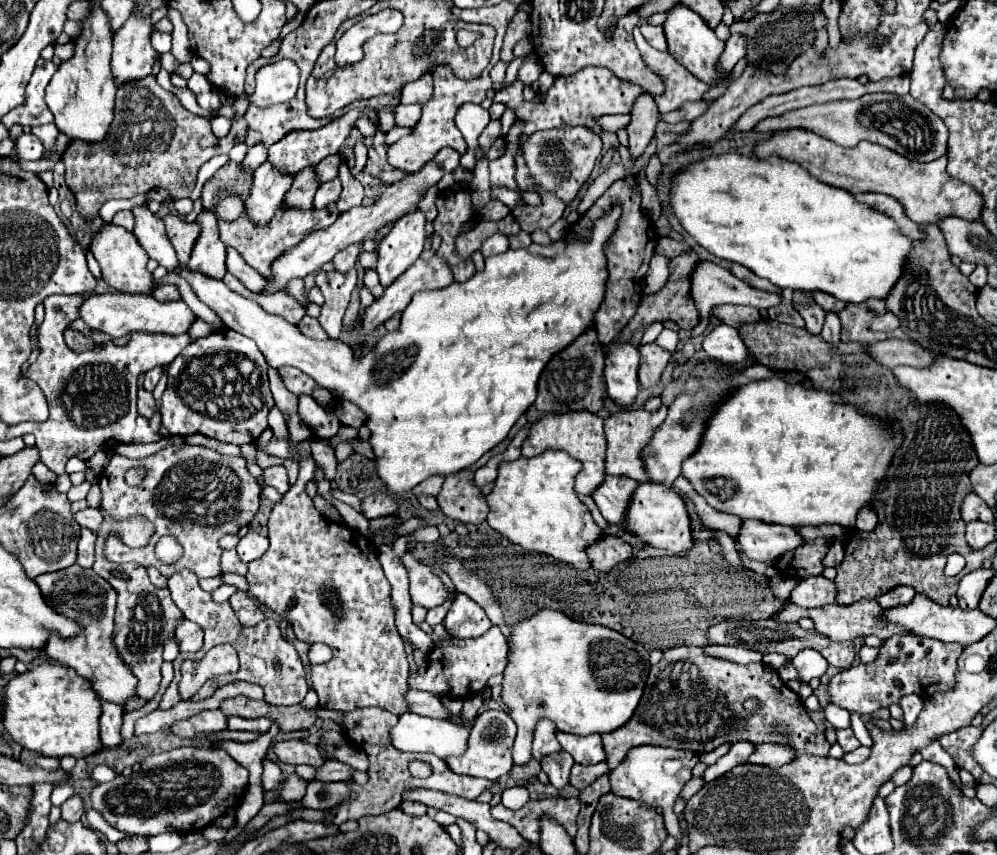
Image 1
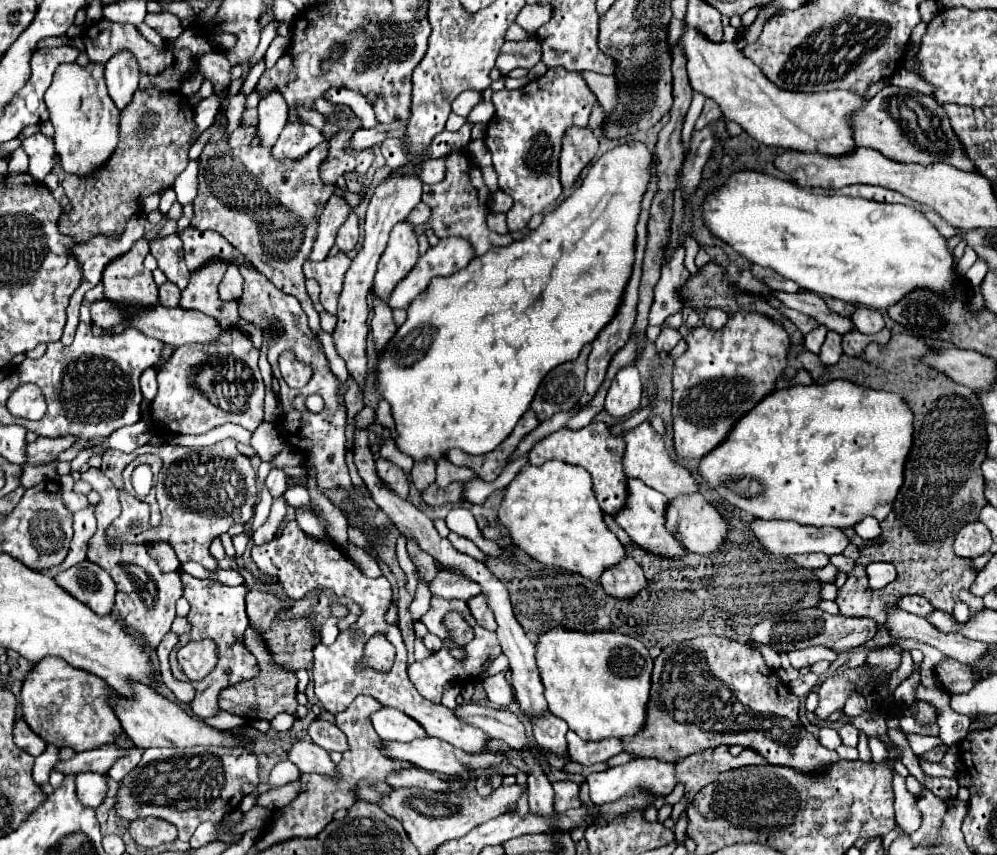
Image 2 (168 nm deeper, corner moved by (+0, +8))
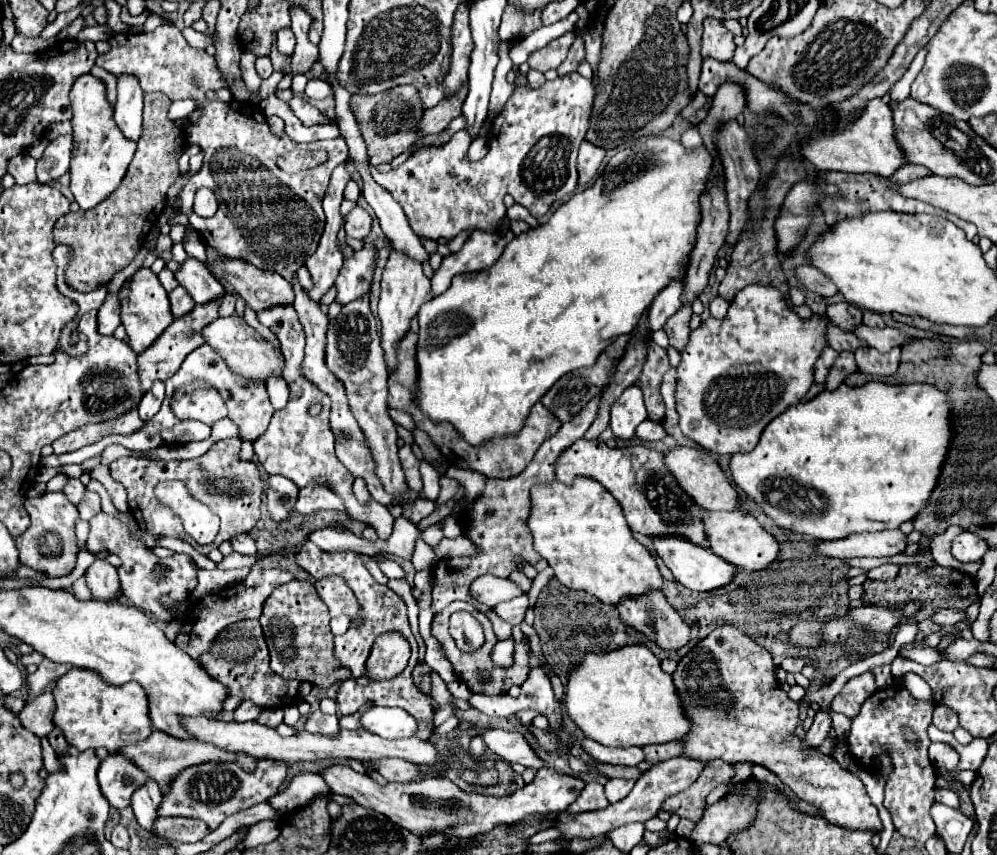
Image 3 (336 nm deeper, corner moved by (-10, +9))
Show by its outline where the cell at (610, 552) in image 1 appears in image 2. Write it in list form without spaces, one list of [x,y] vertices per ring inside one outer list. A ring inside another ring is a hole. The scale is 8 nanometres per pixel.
[[[627,555],[625,559],[621,559],[621,563],[617,563],[617,567],[605,569],[599,581],[609,595],[627,599],[627,597],[637,595],[645,587],[647,579],[639,563],[631,555]]]

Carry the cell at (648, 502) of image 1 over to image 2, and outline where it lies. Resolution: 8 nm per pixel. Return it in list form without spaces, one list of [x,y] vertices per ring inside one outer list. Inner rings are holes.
[[[699,493],[697,495],[677,495],[677,499],[671,499],[665,507],[665,527],[669,527],[669,531],[673,531],[673,535],[677,535],[677,539],[681,539],[681,545],[687,551],[701,553],[701,555],[715,551],[727,535],[723,517]]]

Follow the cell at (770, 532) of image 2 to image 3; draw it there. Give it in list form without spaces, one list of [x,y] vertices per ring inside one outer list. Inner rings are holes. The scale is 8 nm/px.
[[[885,530],[875,534],[869,534],[869,532],[851,534],[849,538],[843,538],[843,540],[817,544],[819,552],[831,558],[859,558],[859,556],[891,558],[895,554],[905,552],[907,546],[909,546],[909,540],[901,530]]]

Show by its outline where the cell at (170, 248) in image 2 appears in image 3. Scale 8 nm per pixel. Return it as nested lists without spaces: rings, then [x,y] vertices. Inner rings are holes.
[[[189,258],[187,262],[183,262],[183,266],[175,274],[175,278],[191,294],[195,304],[207,304],[207,302],[213,302],[213,300],[221,300],[225,296],[223,286],[195,258]]]

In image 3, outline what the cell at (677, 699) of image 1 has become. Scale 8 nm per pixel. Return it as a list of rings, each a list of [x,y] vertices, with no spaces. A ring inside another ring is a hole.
[[[735,626],[715,628],[687,656],[683,656],[673,674],[673,682],[683,700],[687,716],[693,722],[691,732],[683,738],[685,756],[695,758],[695,760],[705,760],[705,762],[715,760],[715,758],[721,758],[729,764],[755,762],[775,772],[781,778],[781,782],[787,784],[801,800],[819,806],[823,810],[823,816],[831,824],[843,826],[847,830],[881,832],[883,824],[881,824],[879,812],[873,806],[869,794],[865,792],[863,782],[855,778],[851,772],[843,770],[837,760],[821,754],[819,750],[811,750],[807,754],[801,752],[801,738],[793,734],[797,726],[797,718],[799,718],[799,704],[789,700],[787,692],[781,690],[773,674],[775,674],[775,664],[773,664],[771,654]]]

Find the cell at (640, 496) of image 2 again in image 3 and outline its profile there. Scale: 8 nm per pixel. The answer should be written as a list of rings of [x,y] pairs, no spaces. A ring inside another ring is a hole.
[[[661,536],[661,538],[653,538],[653,542],[655,542],[657,556],[667,564],[667,568],[673,572],[677,582],[683,584],[685,588],[693,590],[693,592],[711,592],[711,590],[717,590],[717,588],[725,588],[727,584],[731,584],[731,580],[737,574],[737,566],[719,558],[709,548],[691,544],[685,538]]]

